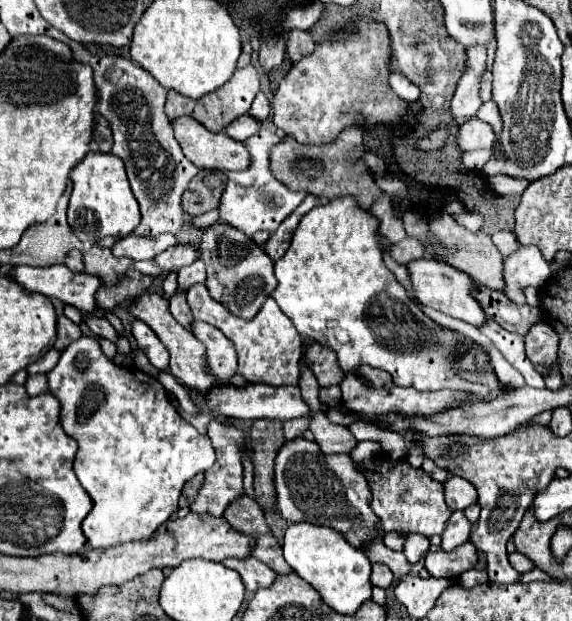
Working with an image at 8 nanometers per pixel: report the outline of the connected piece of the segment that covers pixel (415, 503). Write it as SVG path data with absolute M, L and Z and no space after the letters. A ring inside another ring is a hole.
M379 451L369 461L357 465L357 469L365 475L369 489L371 489L371 509L381 519L381 527L385 533L419 533L425 537L439 535L449 517L451 509L445 503L443 485L431 479L423 469L415 469L409 465L407 459L393 461L385 451Z

